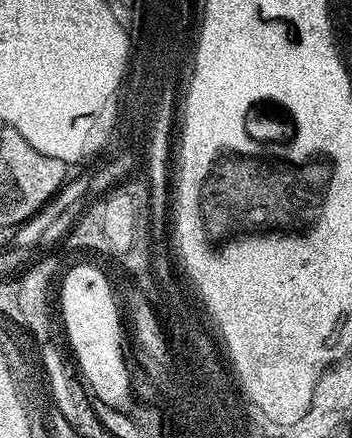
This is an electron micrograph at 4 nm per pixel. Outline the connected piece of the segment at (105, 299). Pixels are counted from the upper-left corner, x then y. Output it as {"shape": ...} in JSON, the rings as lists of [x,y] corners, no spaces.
{"shape":[[[81,263],[71,266],[59,286],[59,318],[64,338],[69,338],[69,347],[73,350],[71,355],[80,378],[87,384],[92,398],[101,405],[125,403],[127,387],[131,384],[131,379],[125,376],[130,364],[121,367],[121,360],[127,357],[126,344],[117,344],[117,340],[123,337],[123,327],[117,324],[123,311],[114,310],[109,288],[105,288],[105,274],[93,263]]]}

